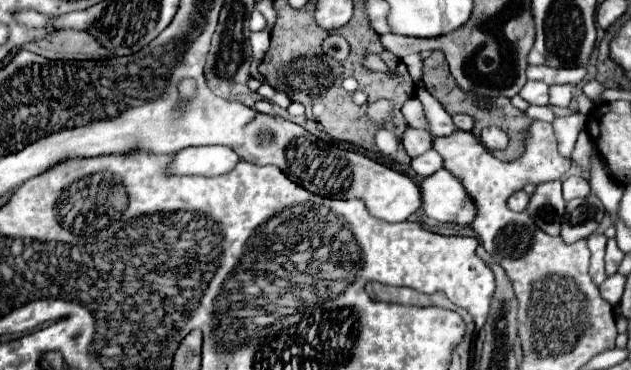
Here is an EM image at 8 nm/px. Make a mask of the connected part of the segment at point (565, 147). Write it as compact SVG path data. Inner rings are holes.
M575 113L575 115L569 115L569 117L557 117L553 121L553 127L555 127L557 141L559 141L559 153L563 157L571 159L577 135L579 135L581 129L585 129L585 115Z

